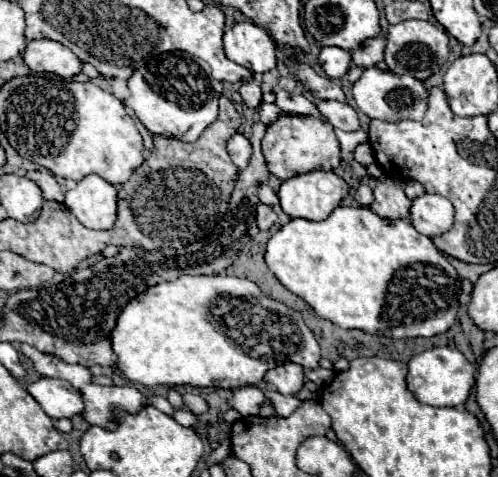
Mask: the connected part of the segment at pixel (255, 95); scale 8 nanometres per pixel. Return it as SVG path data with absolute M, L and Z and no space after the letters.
M252 81L242 83L240 95L242 95L242 101L244 101L244 105L246 105L248 109L258 109L258 105L262 103L262 91L260 91L260 87L258 87L256 83L252 83Z

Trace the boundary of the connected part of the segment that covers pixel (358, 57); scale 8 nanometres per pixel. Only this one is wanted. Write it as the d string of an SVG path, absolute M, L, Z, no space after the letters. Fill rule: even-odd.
M382 37L368 39L368 41L364 41L364 45L360 49L352 51L352 63L362 69L374 67L384 61L384 47L386 47L386 41Z

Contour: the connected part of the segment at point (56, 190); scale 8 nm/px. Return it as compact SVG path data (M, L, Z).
M40 167L40 169L36 169L36 171L28 171L28 173L26 173L26 177L28 177L28 179L32 179L32 181L42 189L44 199L58 201L58 203L62 203L62 201L64 201L64 189L58 185L56 177L54 177L48 169Z

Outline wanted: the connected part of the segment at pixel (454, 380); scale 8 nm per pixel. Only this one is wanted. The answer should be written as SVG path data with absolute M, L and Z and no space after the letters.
M450 347L428 349L410 359L406 385L408 391L420 403L432 407L462 407L474 385L474 365L458 349L450 349Z

